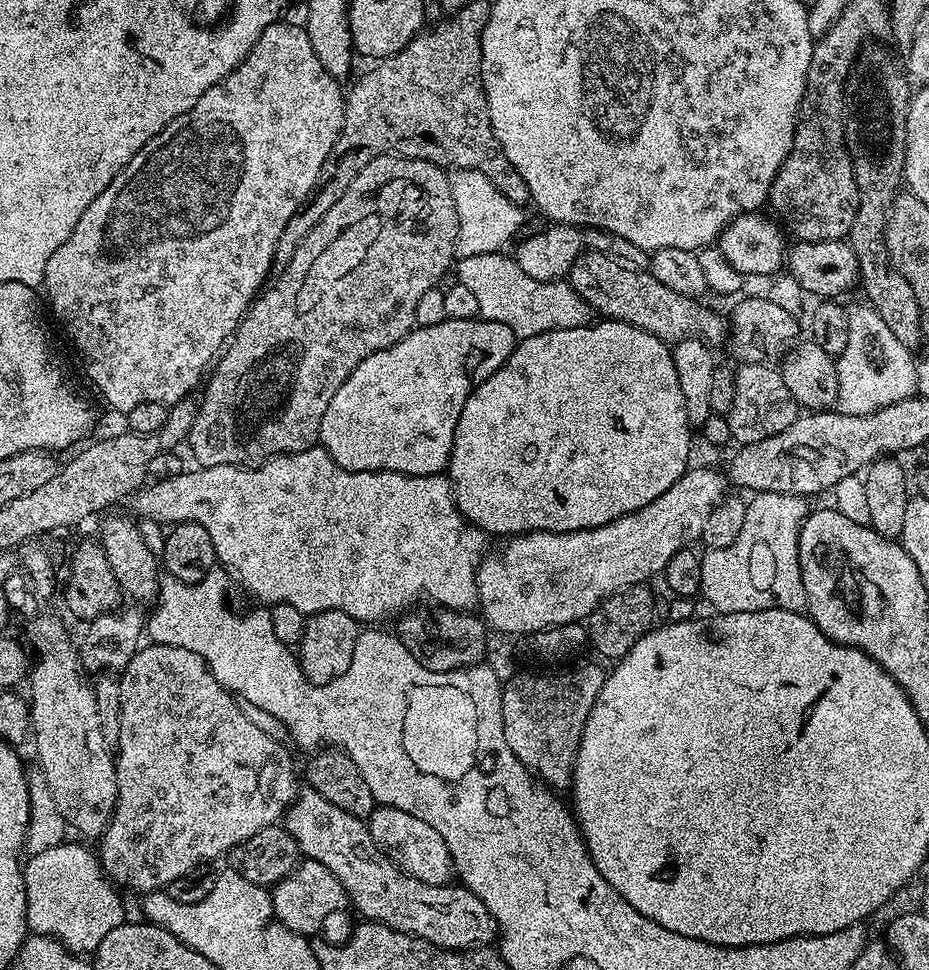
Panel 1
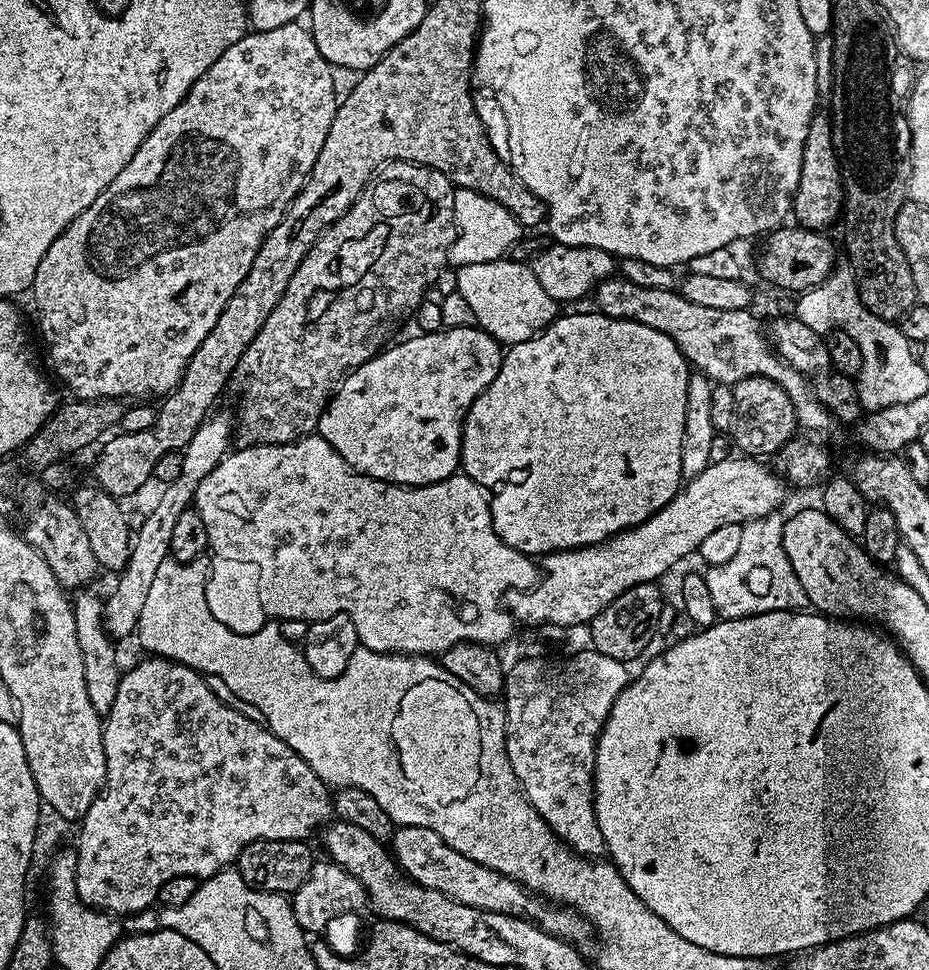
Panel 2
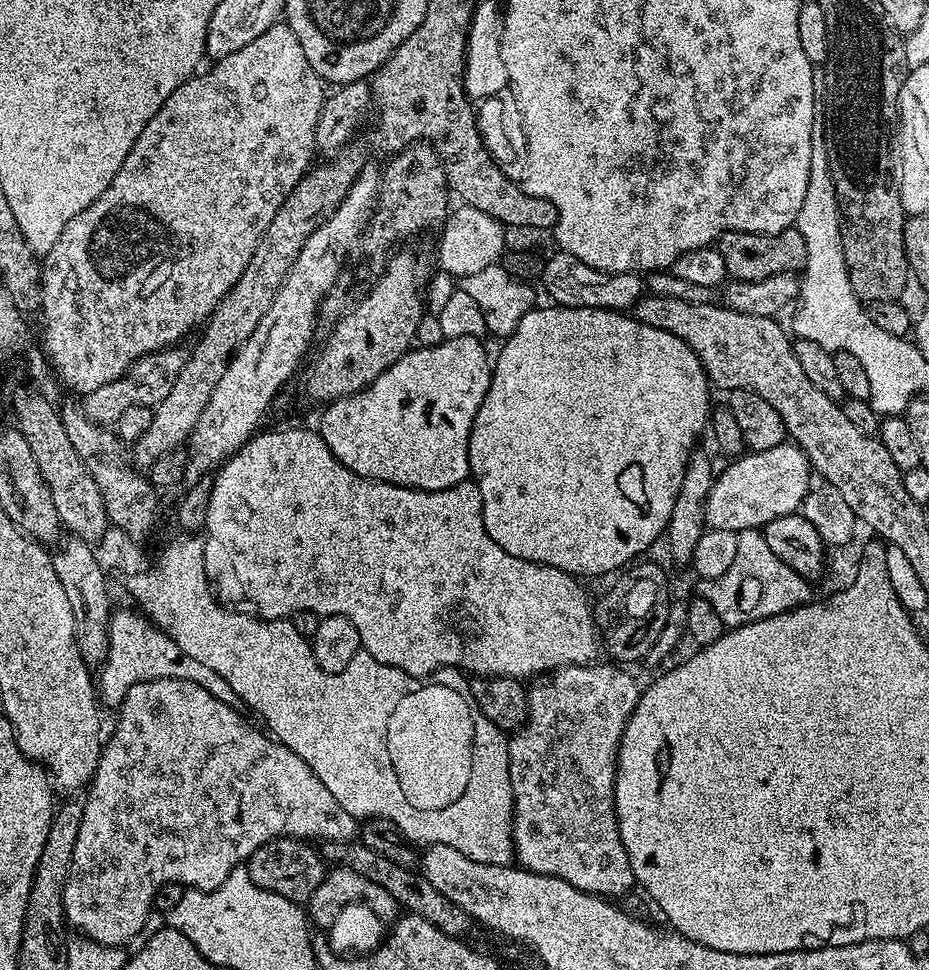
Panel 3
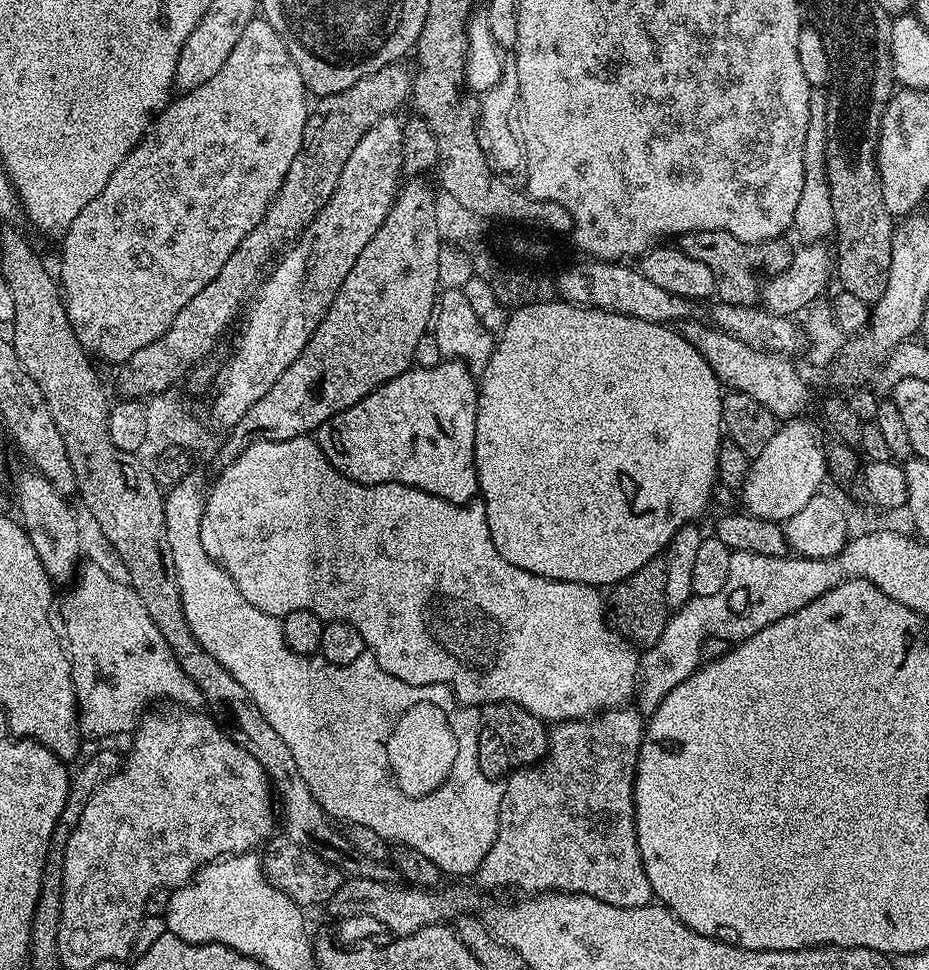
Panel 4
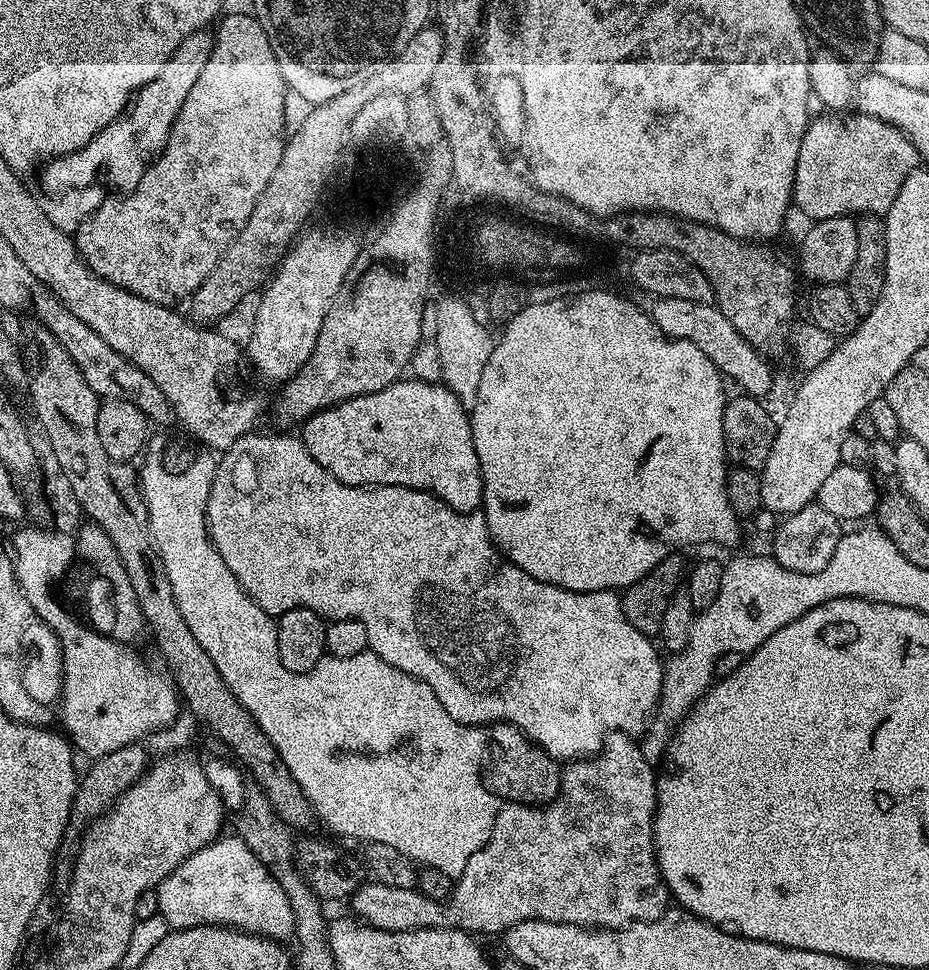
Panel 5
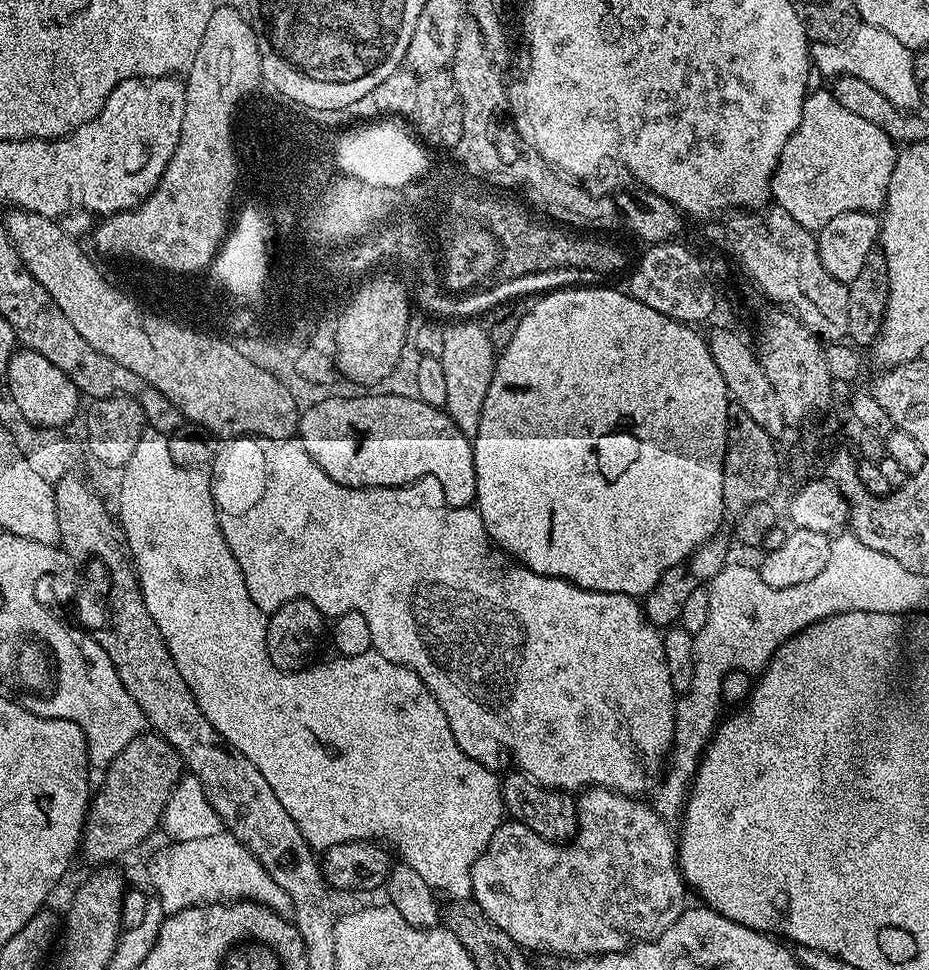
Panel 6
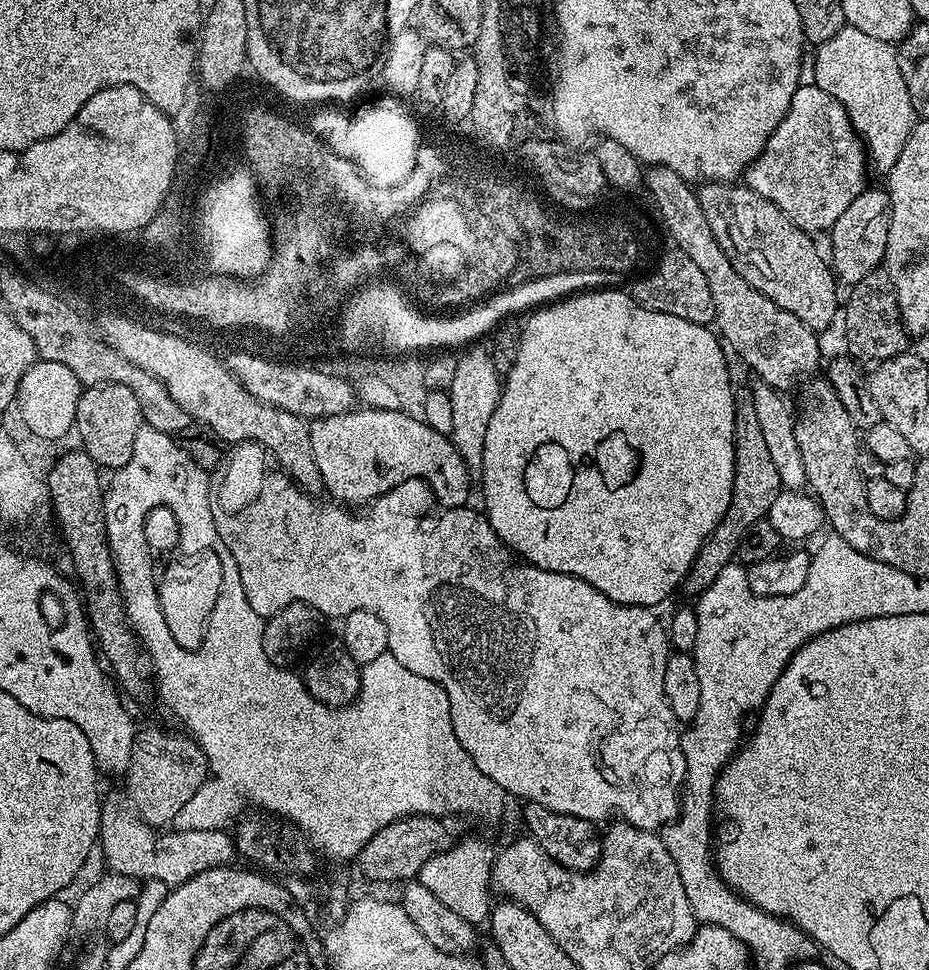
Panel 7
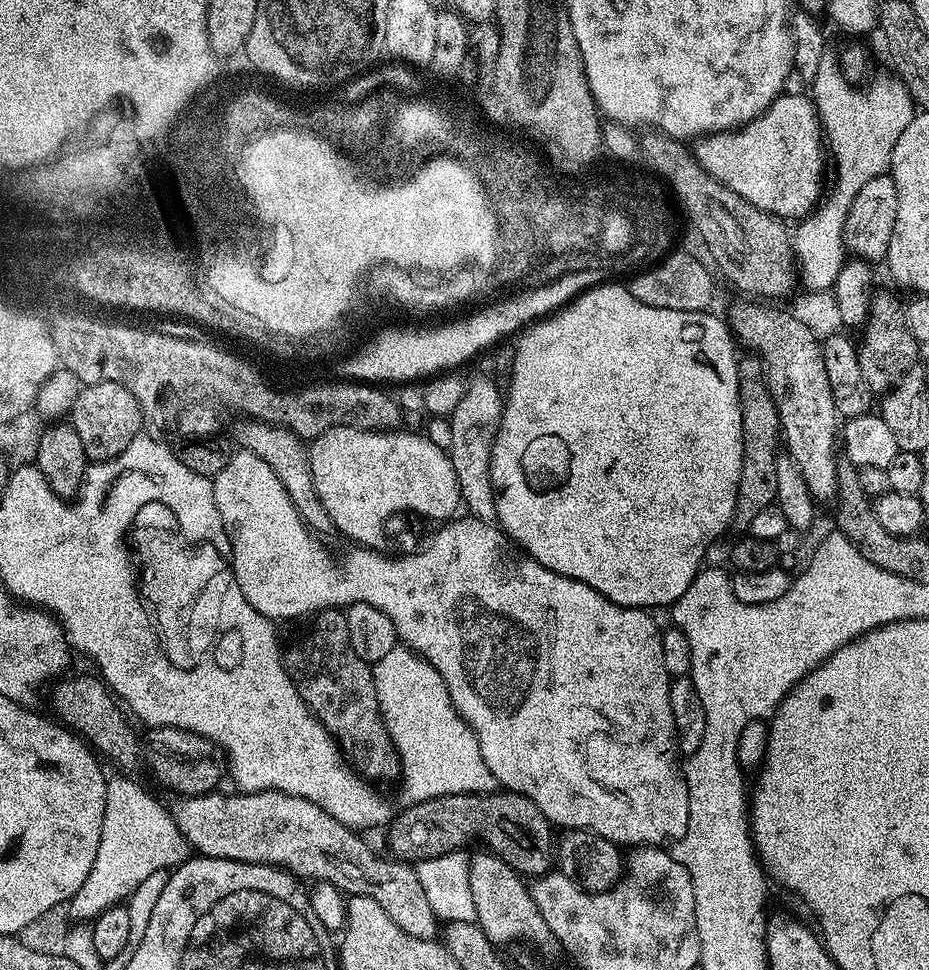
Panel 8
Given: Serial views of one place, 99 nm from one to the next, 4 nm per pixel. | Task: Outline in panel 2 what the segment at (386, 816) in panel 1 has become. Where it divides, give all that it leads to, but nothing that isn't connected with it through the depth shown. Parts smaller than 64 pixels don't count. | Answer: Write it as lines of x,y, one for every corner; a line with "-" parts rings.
422,826
397,827
392,833
390,851
405,876
430,890
438,890
454,898
454,902
478,906
482,910
494,910
498,914
522,916
525,920
539,924
548,935
558,936
567,942
579,942
578,940
590,932
584,917
572,909
553,906
502,873
474,862
474,858
466,858
466,854
458,854
458,850
454,850
454,846
434,834
434,830

